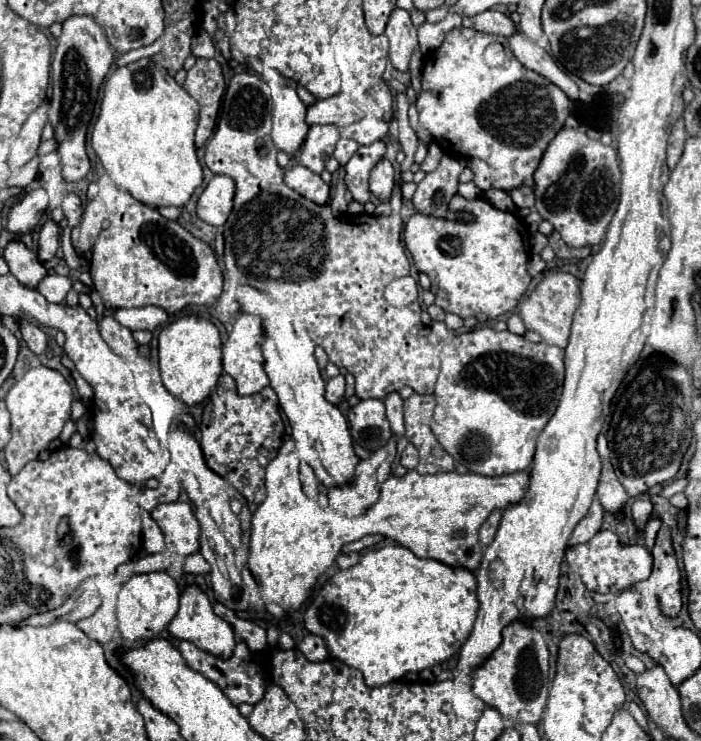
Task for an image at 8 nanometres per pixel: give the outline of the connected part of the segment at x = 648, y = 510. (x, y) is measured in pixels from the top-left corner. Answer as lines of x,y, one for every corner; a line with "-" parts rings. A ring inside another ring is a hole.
639,495
639,499
635,499
635,503
631,507
633,519
643,527
647,523
647,519
649,519
651,513
653,513
653,505
651,505
649,497
647,495

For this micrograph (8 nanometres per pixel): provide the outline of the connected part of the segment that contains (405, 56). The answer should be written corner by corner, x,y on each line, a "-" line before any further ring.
395,9
391,13
391,19
387,21
385,35
391,43
391,51
389,51
391,65
399,71
407,71
409,57
417,49
417,29
411,23
409,11

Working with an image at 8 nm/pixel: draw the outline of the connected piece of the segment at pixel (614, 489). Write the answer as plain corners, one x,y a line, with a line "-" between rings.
603,433
597,439
597,449
599,449
601,461
603,461
603,473
601,473
601,481
597,487
597,499
601,501
605,511
619,513
619,509
629,499
629,495
627,495
627,491
623,491
623,485
619,483
619,479
609,463
609,447
607,447
607,439

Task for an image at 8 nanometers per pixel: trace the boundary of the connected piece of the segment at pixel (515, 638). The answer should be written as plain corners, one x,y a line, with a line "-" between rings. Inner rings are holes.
515,619
515,623
509,623
503,629
503,643
483,659
483,663
475,669
473,673
473,693
485,701
485,705
495,707
503,719
505,725
523,725
523,723
533,723
537,725
541,721
541,715
547,705
547,693
549,693
549,649
543,639
543,635
533,629
531,625

